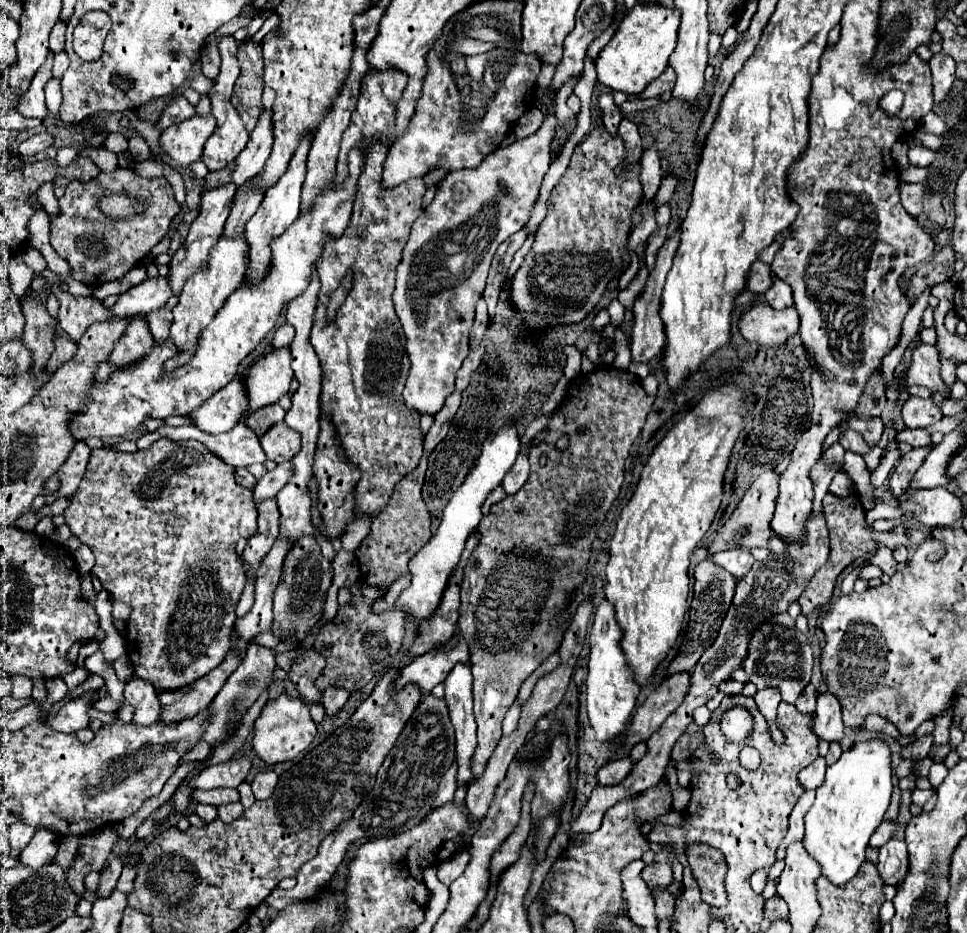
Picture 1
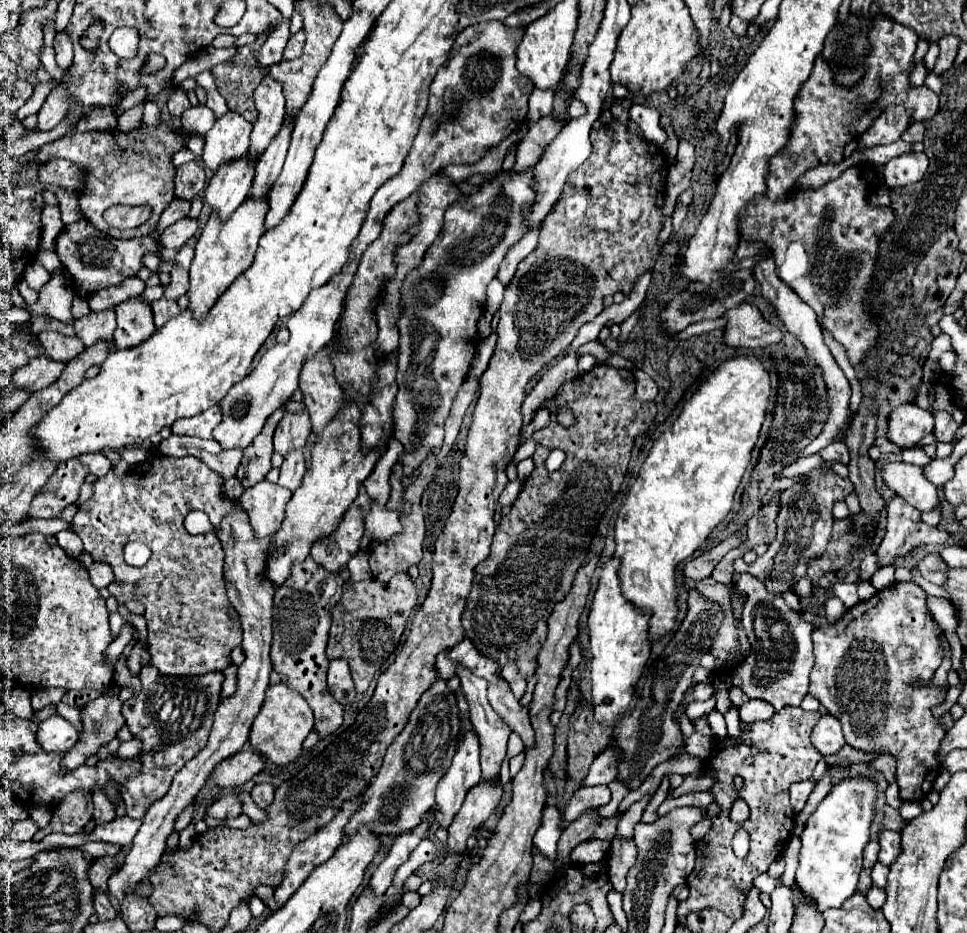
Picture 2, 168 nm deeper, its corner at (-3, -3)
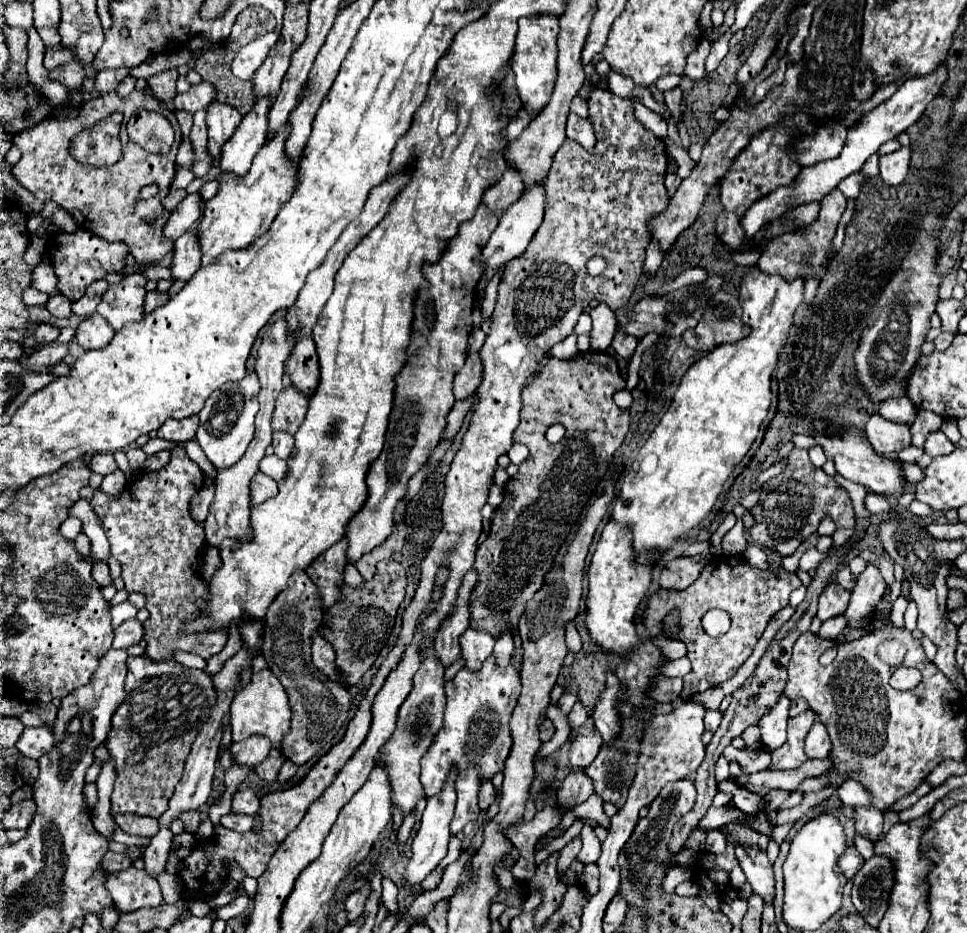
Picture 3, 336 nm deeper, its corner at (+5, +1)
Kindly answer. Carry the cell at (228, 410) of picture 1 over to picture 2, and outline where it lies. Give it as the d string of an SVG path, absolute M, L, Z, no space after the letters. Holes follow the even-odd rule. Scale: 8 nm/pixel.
M213 406L211 410L205 410L203 414L195 416L195 418L179 418L179 422L175 422L171 426L173 434L179 436L199 436L199 438L213 438L213 430L217 428L217 424L223 420L223 412L219 406Z

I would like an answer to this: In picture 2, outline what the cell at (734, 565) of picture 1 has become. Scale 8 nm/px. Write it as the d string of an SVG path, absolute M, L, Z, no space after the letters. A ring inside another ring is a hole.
M735 572L733 574L733 584L747 594L745 608L743 608L743 628L749 638L749 656L741 664L741 668L733 674L733 686L739 686L749 698L759 698L775 706L775 710L781 710L785 706L799 706L805 694L809 692L809 674L813 668L813 642L811 642L811 632L815 626L807 622L803 616L795 614L783 598L771 598L767 590L763 590L763 584L749 574L749 572Z

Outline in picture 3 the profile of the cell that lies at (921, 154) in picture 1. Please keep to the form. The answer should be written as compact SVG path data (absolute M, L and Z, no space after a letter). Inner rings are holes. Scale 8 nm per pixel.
M907 146L879 158L879 176L889 186L899 186L909 172L911 150Z

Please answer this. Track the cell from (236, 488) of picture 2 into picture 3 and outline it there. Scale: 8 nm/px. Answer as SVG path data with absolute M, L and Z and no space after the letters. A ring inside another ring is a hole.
M213 486L211 488L201 488L193 498L191 498L191 504L189 504L189 508L191 508L191 518L195 520L195 522L205 522L205 518L207 518L207 508L209 508L209 504L213 502Z

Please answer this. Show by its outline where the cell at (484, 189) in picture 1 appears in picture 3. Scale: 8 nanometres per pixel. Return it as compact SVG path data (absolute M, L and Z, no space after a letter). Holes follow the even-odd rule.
M481 204L475 218L461 224L459 234L447 244L441 262L427 264L423 270L429 288L421 290L415 302L411 344L407 348L407 362L395 376L395 406L389 418L385 446L367 474L367 504L347 524L349 564L355 564L363 554L383 544L393 532L393 510L397 502L407 494L411 476L427 462L427 454L435 448L435 442L439 442L447 426L447 414L455 404L453 378L465 364L467 338L473 330L471 312L475 304L475 286L479 282L479 254L497 222L499 220L491 218Z

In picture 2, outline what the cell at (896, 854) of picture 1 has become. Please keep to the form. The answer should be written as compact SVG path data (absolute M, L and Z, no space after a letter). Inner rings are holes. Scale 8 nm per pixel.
M879 832L879 844L881 844L879 862L885 864L885 866L891 866L897 860L897 856L901 854L901 834Z

